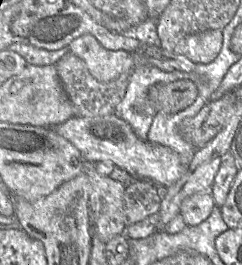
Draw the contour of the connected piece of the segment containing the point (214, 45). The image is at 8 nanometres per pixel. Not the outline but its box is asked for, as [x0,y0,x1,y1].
[173,29,223,64]

